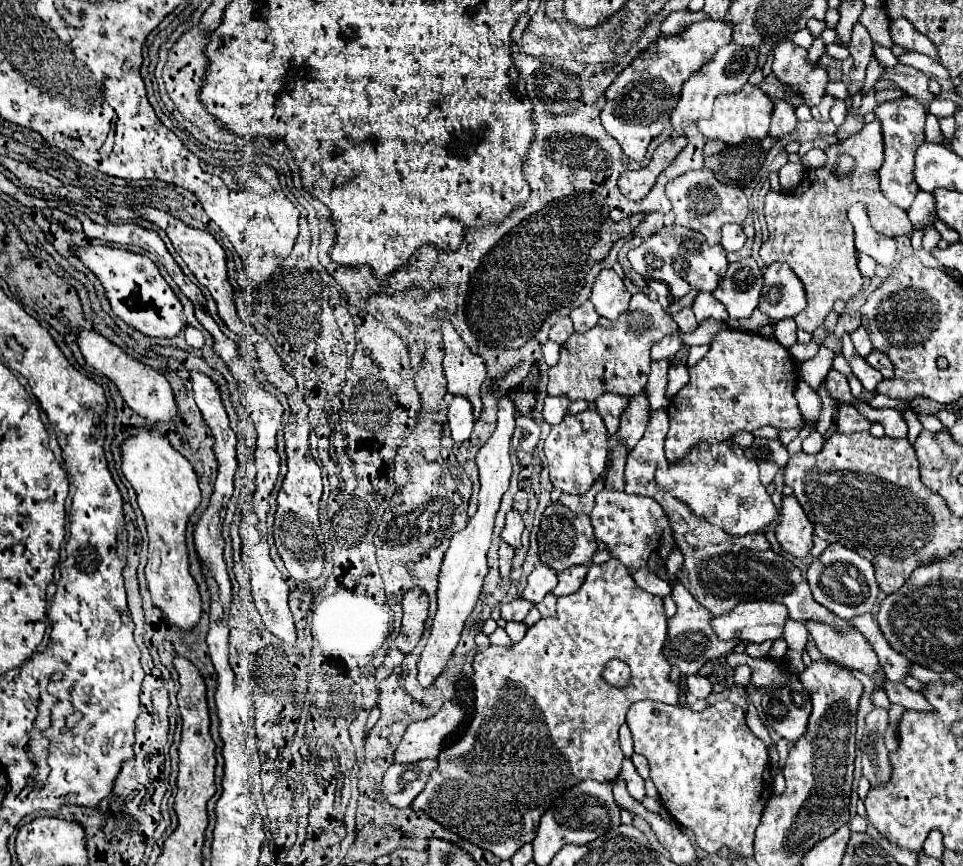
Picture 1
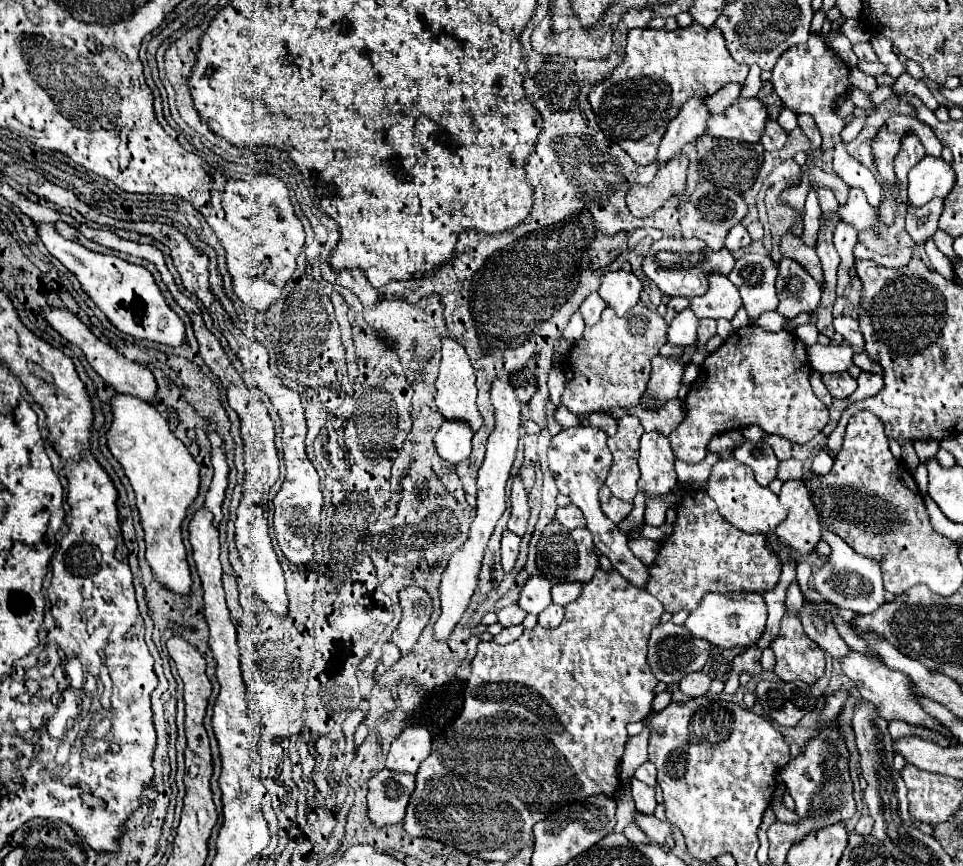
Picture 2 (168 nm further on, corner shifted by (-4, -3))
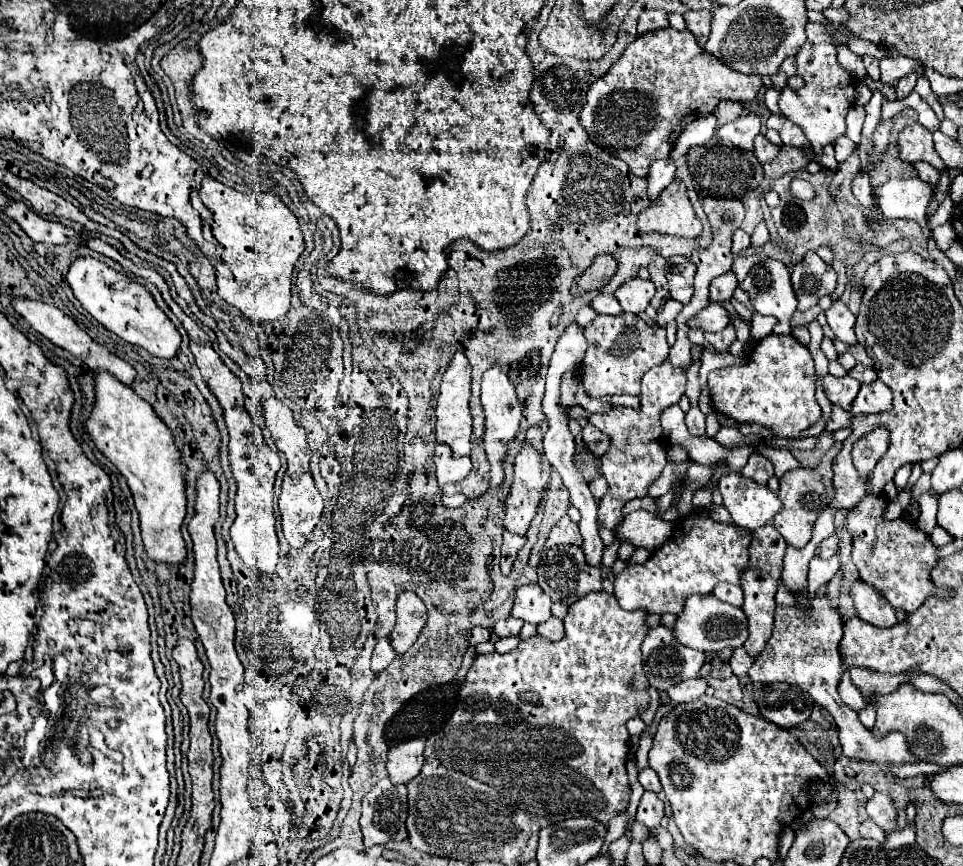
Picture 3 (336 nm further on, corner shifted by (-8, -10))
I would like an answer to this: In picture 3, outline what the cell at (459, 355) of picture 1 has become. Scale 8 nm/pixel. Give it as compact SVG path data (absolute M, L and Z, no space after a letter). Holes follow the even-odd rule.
M455 352L449 368L441 380L441 394L435 406L435 438L439 444L447 444L453 450L453 456L469 456L471 452L471 414L469 414L469 396L471 396L471 364L463 352Z

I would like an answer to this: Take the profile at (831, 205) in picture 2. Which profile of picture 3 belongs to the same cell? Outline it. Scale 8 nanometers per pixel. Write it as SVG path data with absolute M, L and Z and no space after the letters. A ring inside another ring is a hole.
M807 22L805 34L807 34L807 40L799 48L797 56L791 56L789 60L785 60L785 64L781 64L779 72L773 74L771 80L773 80L773 88L781 92L779 110L805 132L815 154L821 154L825 144L833 144L839 136L845 134L845 116L851 104L855 102L857 82L847 70L839 66L837 48L829 40L829 34L825 32L823 24ZM791 76L801 76L805 82L797 92L793 92L787 86L787 80Z

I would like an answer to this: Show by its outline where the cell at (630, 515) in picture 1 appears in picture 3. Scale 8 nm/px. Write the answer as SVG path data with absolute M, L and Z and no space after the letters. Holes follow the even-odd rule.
M597 476L595 480L589 482L589 488L591 488L591 494L595 496L595 500L601 500L601 496L607 492L607 482L603 480L603 476Z

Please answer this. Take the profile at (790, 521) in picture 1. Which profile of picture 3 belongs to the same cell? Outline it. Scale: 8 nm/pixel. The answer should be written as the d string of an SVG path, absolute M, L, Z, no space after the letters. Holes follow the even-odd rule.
M813 468L791 470L779 480L777 496L783 502L783 510L775 516L773 524L779 530L779 534L787 540L787 544L791 544L795 548L803 548L811 540L811 530L813 530L815 520L819 518L823 508L829 504L825 486L821 482L821 474L817 470L813 470Z

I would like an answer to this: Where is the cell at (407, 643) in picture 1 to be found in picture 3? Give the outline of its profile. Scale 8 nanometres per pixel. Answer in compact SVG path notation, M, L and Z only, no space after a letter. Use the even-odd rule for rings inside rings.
M401 592L397 596L397 622L391 632L391 646L395 652L407 652L417 640L427 622L427 608L415 592Z

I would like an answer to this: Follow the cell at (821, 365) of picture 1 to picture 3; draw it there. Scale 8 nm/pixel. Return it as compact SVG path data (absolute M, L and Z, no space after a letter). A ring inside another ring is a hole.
M833 406L833 414L831 414L829 422L827 422L827 432L835 432L835 430L841 430L841 428L849 428L851 426L851 418L853 418L851 412Z

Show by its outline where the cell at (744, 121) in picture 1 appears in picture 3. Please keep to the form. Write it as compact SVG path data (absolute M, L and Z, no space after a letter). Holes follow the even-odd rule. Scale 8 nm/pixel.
M745 114L737 118L735 122L723 124L719 128L719 136L723 140L729 140L733 146L741 150L753 150L753 138L759 134L761 122L755 114Z

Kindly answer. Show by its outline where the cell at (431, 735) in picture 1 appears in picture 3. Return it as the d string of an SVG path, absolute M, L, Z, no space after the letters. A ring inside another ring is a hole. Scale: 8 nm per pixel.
M413 738L403 744L397 744L387 754L387 772L393 784L407 784L417 776L417 772L423 768L423 750L425 740Z

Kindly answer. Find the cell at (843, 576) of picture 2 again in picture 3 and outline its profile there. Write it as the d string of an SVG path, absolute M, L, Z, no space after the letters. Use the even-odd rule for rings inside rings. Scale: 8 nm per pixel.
M857 580L851 588L851 596L861 620L877 628L891 628L897 624L897 614L893 606L875 588L869 588L867 584L861 584L861 580Z

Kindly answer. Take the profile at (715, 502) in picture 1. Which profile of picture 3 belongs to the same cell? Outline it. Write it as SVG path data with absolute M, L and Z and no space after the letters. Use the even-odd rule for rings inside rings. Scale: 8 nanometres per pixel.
M739 472L725 474L719 480L719 490L733 522L747 530L769 524L781 512L781 500L767 486L753 484L753 480L745 480Z

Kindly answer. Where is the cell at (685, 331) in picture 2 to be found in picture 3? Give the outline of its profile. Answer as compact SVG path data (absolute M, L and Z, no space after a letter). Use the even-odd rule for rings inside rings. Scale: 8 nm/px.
M709 304L701 312L697 312L697 316L693 316L693 320L689 320L689 324L691 324L691 328L703 328L705 332L721 332L721 328L725 328L729 324L729 314L723 306Z

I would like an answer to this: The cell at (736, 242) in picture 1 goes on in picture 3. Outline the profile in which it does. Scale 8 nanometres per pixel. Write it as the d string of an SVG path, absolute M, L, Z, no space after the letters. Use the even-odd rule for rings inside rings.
M741 228L737 232L733 232L733 254L743 252L745 248L749 248L749 244L751 244L749 234L745 234Z

